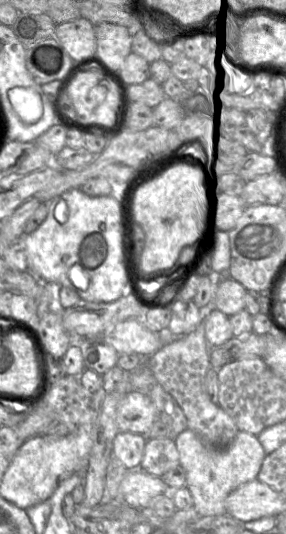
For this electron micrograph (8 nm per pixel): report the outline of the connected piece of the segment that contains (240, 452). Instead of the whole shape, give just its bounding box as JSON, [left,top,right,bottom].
[175,429,266,516]

